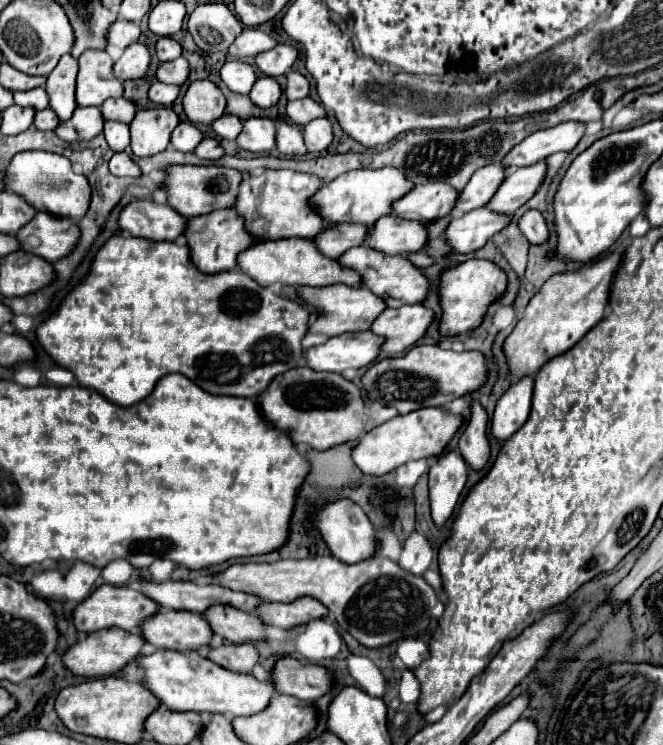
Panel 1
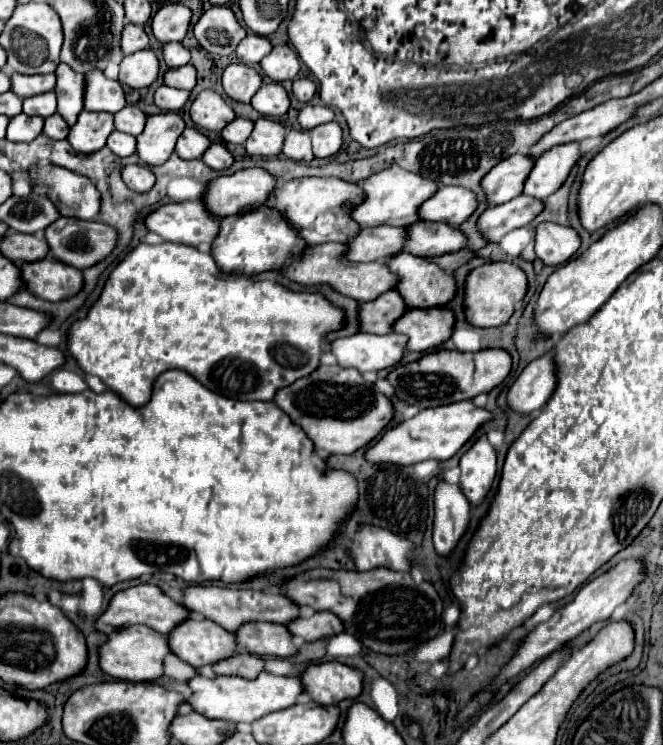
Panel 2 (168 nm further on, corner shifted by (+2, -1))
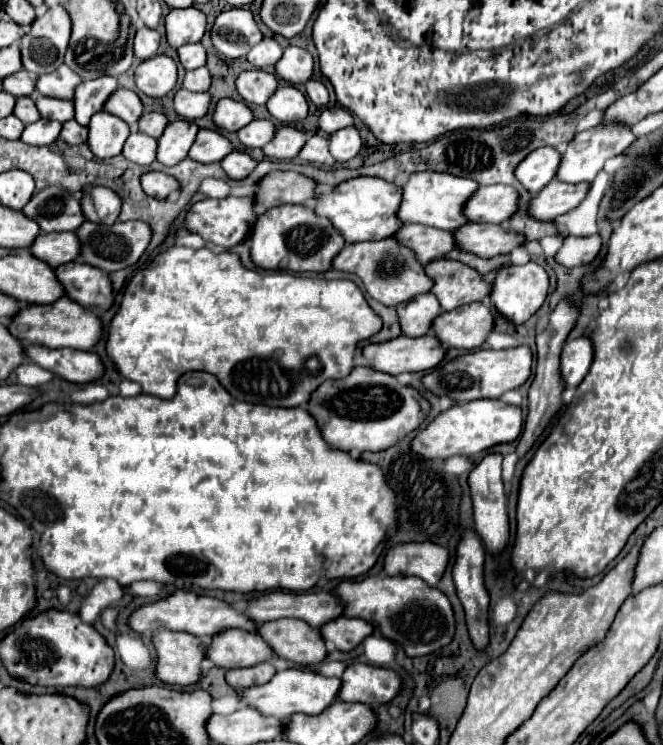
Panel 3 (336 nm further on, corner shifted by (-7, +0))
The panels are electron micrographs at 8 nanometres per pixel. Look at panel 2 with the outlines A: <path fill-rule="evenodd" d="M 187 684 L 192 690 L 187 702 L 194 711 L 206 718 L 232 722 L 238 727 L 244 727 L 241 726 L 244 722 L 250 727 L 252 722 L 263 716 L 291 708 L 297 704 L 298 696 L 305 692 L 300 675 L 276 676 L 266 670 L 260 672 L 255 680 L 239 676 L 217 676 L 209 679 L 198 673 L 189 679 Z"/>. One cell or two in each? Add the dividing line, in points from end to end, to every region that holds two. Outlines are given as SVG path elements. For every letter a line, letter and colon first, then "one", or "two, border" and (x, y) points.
A: one

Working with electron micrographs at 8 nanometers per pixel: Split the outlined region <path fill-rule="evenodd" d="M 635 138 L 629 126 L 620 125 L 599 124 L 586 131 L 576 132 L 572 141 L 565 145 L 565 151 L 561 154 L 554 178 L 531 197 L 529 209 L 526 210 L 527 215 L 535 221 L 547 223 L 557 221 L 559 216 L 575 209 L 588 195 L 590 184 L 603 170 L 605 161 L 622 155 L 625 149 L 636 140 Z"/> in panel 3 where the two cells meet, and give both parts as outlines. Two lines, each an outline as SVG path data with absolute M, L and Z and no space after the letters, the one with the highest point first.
M602 125L576 132L572 141L565 145L565 151L561 154L561 160L554 178L557 181L569 184L591 184L595 176L603 170L605 161L617 157L625 152L625 149L636 139L629 126Z
M553 178L529 201L527 215L543 223L557 221L559 216L575 209L590 190L590 184L569 184Z

